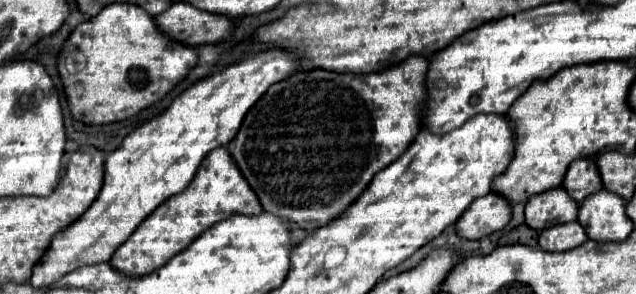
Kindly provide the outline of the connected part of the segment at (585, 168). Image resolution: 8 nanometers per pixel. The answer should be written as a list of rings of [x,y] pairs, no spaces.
[[[592,159],[572,161],[572,165],[568,167],[568,173],[564,177],[562,187],[578,203],[582,203],[588,195],[600,191],[602,181],[600,181],[600,173],[596,169],[596,163]]]

